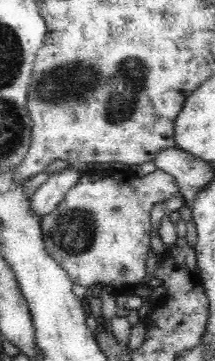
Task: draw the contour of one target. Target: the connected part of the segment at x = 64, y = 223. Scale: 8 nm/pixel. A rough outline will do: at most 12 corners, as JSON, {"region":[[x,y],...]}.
{"region":[[90,168],[41,219],[82,287],[146,275],[150,211],[175,178]]}

